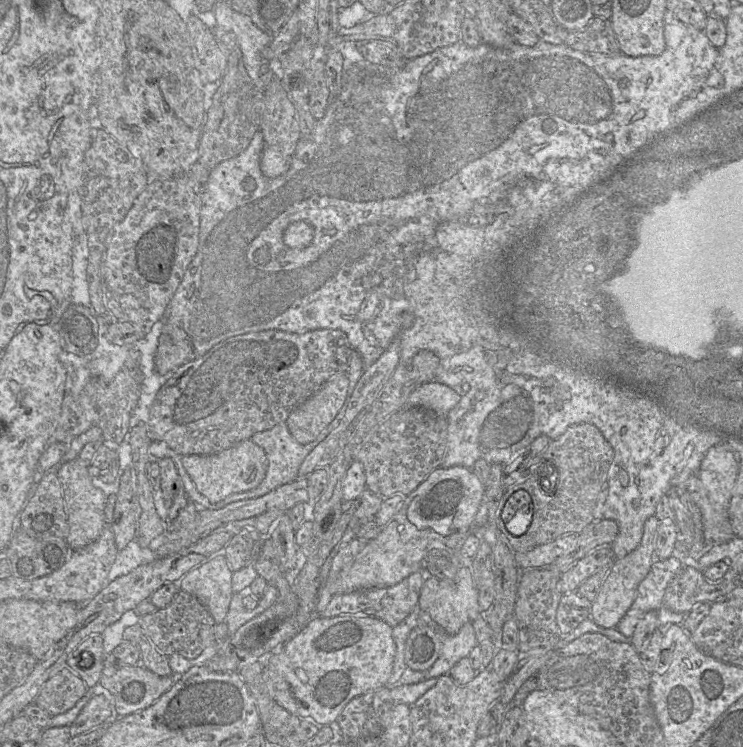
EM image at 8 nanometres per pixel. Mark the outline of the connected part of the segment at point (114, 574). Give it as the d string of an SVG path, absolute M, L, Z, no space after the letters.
M134 538L125 548L118 551L107 576L107 585L137 567L153 561L155 558L155 555L148 547L142 548L137 539Z

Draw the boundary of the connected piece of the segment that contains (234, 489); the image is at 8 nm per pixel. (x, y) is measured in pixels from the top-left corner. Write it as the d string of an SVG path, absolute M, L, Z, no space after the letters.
M251 438L212 455L182 455L181 463L197 490L213 503L219 502L231 494L257 487L263 481L268 465L264 450Z

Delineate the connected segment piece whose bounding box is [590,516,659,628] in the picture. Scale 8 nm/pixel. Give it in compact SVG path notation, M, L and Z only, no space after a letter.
M656 516L649 517L643 528L640 545L622 559L615 559L611 571L591 604L590 618L600 627L616 628L620 620L633 604L639 584L649 573L656 560L655 547L659 520Z

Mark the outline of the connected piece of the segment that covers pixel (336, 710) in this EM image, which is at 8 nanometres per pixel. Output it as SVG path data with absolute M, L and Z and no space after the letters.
M368 615L313 616L296 636L262 660L262 672L280 706L319 726L329 726L353 698L387 686L395 654L393 627L380 619Z

